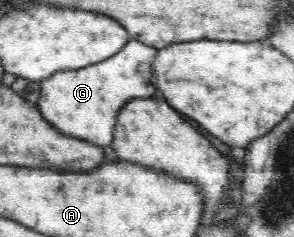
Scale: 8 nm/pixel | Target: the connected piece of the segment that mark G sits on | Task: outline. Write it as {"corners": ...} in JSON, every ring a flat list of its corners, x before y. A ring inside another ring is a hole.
{"corners":[[129,39,123,48,112,57,79,70,60,70,49,78,40,80,40,97,37,101,41,116,63,135,77,138,99,147,111,147,114,138,114,126,121,107,134,98,154,98,155,87,154,58,158,49,146,45,137,39]]}

